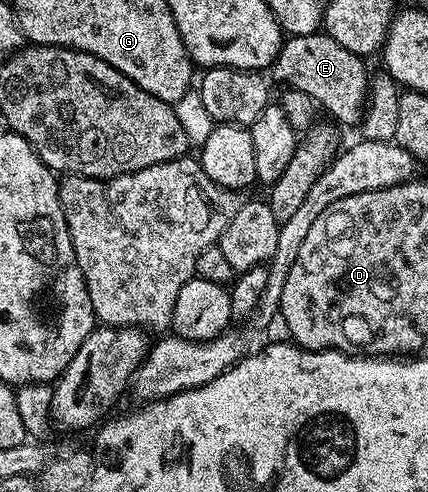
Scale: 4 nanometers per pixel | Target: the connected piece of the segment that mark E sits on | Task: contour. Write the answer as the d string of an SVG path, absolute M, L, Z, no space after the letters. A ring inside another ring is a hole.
M319 30L303 36L290 36L283 43L278 57L272 65L273 79L286 88L304 90L314 99L319 109L330 114L329 119L342 124L361 125L362 115L367 108L367 92L370 90L371 73L366 73L367 61L344 50L340 42Z

